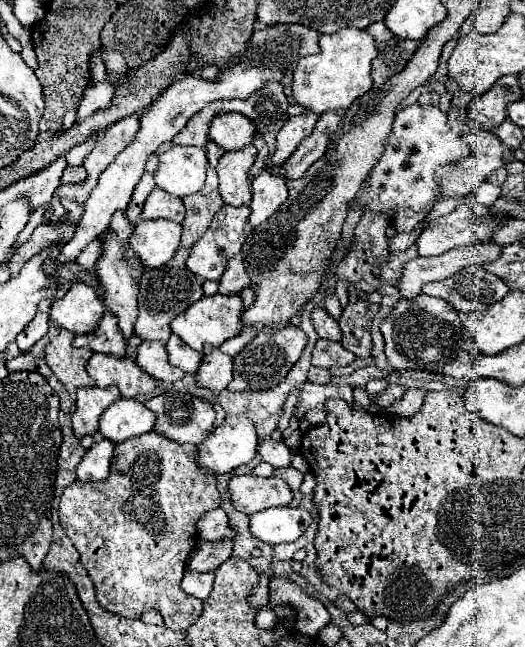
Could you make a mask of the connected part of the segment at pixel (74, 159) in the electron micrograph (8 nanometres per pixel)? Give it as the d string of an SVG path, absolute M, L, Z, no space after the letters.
M92 133L82 145L76 145L74 149L68 151L68 165L82 165L84 157L94 149L94 143L96 143L96 133Z

